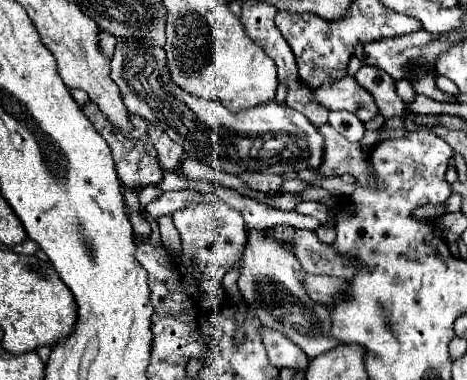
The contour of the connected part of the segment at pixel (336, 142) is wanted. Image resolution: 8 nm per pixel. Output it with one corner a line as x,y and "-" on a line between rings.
323,123
323,127
317,127
317,131
325,139
323,163
317,169
321,177
351,173
361,185
371,181
371,163
367,161
367,155
361,151
361,143
351,143
343,139
343,135
339,135
329,123

